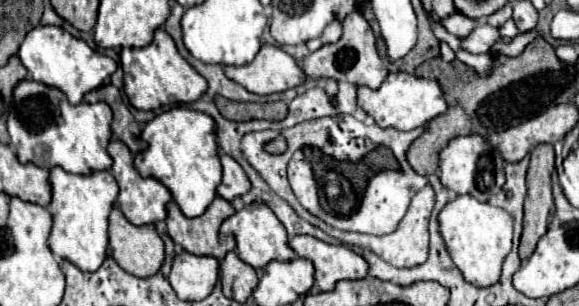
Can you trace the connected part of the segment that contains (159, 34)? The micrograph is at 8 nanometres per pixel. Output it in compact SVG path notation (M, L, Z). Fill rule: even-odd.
M157 28L153 42L143 48L123 48L119 54L125 72L125 94L137 110L157 110L167 104L189 104L207 90L207 80L177 52L171 36Z

